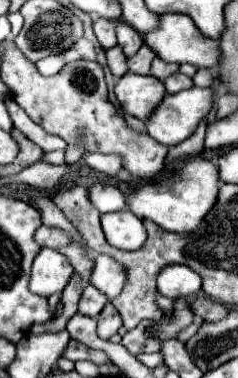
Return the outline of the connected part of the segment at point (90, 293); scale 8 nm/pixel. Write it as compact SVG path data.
M87 285L79 299L79 313L87 315L87 317L97 317L107 301L109 299L103 293L99 293L99 289L95 289L93 285Z

